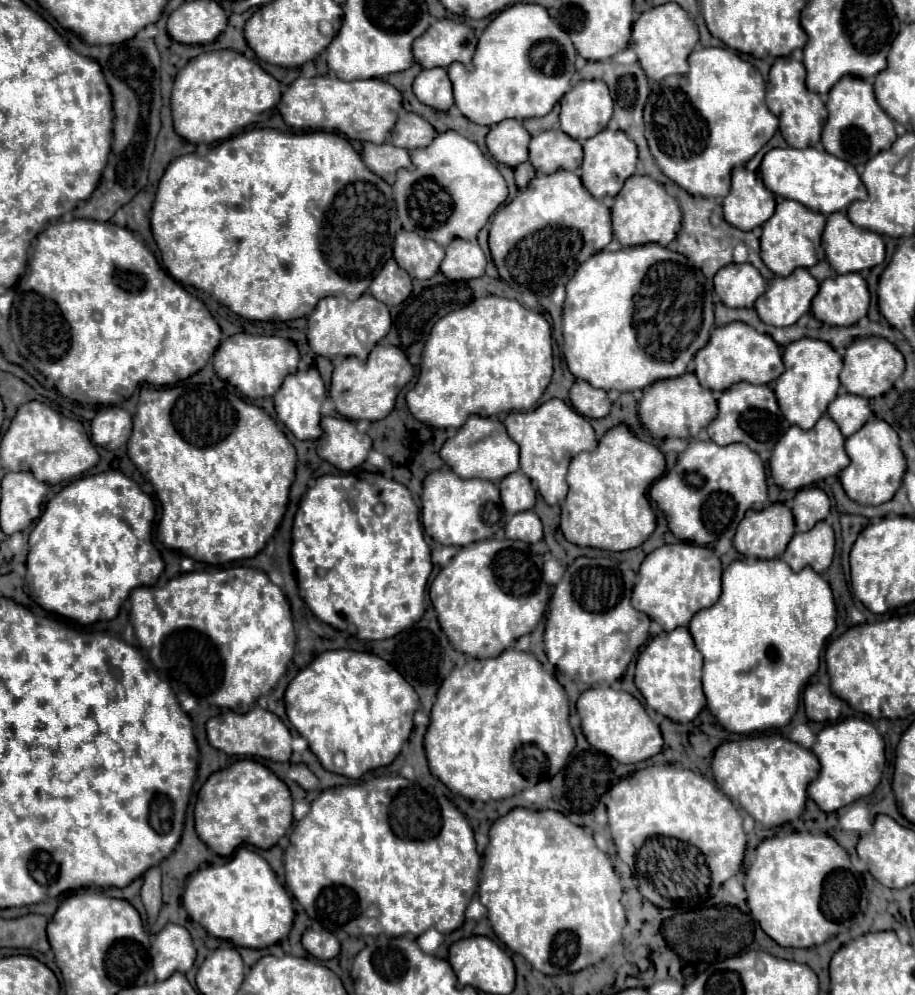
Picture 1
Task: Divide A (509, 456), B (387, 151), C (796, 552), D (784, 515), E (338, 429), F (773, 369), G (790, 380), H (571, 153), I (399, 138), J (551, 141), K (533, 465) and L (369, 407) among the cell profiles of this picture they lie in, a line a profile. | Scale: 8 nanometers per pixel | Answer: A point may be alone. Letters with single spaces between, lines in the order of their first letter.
A
B
C
D
E
F
G
H J
I
K
L

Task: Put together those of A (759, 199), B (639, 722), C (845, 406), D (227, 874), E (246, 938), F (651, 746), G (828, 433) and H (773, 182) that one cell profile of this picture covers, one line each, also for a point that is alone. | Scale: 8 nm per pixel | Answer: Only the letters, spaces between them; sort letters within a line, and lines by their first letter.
A
B F
C
D E
G
H

